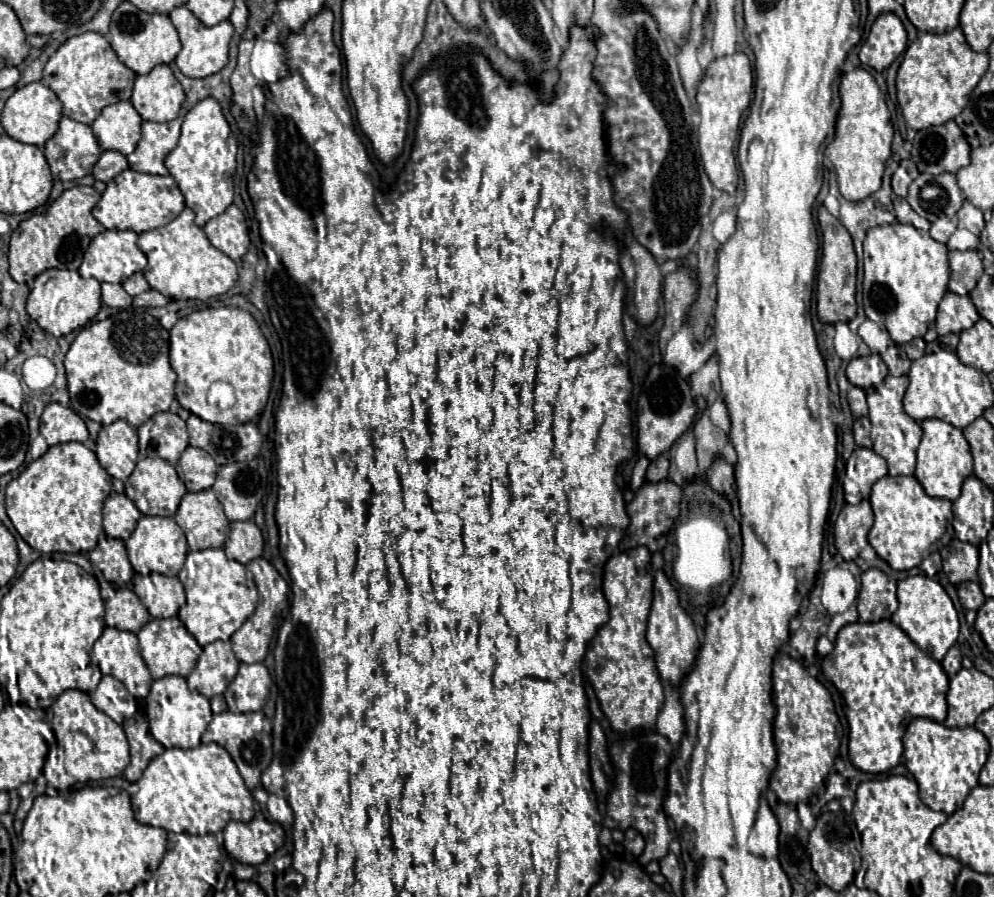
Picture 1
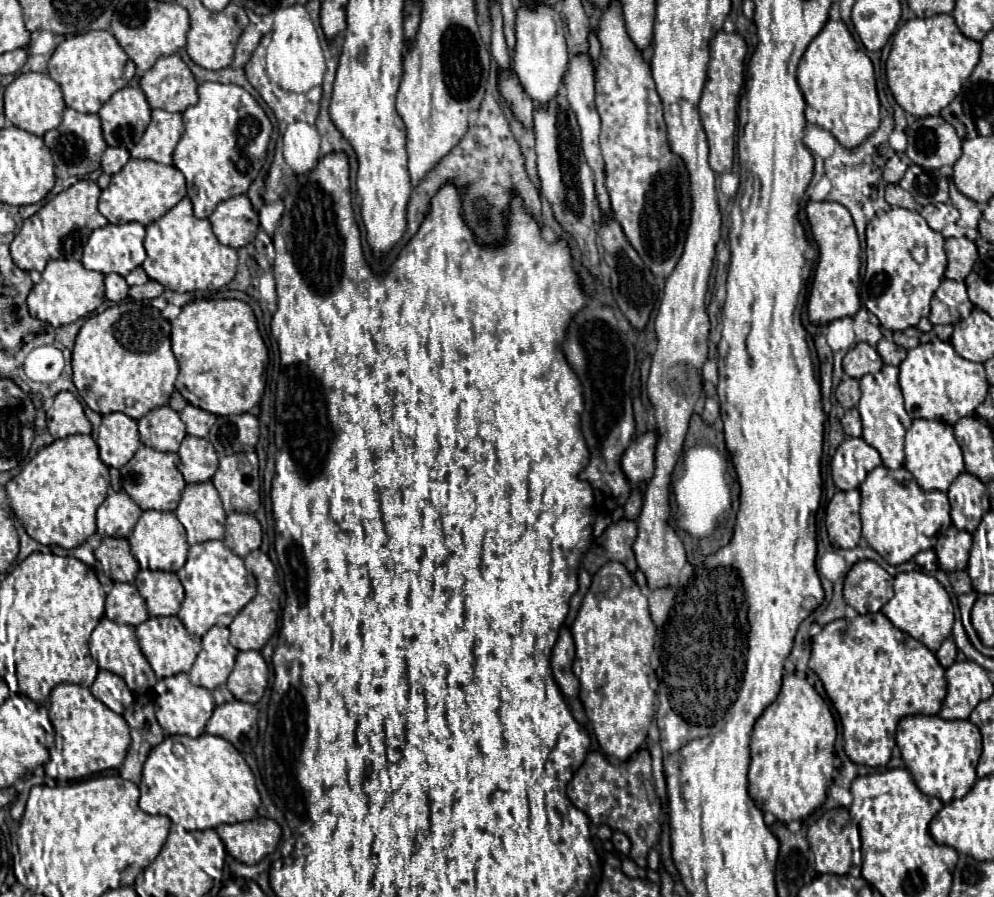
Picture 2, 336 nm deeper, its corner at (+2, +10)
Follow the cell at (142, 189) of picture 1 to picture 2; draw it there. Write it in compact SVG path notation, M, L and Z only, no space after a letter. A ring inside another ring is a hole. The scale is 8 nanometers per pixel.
M129 159L129 163L119 173L111 175L109 187L99 197L99 213L109 223L137 221L141 225L149 225L163 217L185 195L185 177L177 167L161 165L147 159Z

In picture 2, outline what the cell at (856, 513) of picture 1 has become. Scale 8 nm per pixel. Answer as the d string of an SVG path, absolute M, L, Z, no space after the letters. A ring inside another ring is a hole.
M837 491L827 505L827 533L829 541L841 549L857 547L861 539L859 521L859 491Z

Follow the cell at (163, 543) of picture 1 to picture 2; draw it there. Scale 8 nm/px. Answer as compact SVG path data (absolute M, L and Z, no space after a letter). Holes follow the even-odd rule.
M143 511L133 533L129 535L131 553L142 569L159 569L159 571L179 571L187 561L187 535L183 535L183 525L175 519L175 513L169 511Z

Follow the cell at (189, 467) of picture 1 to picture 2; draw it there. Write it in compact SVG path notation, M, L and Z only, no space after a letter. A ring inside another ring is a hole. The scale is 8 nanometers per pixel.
M187 435L179 447L179 471L187 483L203 483L217 471L217 453L207 439Z

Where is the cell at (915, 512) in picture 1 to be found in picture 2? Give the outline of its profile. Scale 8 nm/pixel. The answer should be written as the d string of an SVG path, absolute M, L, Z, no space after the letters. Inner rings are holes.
M875 467L861 483L861 523L863 539L873 547L889 565L901 565L923 549L937 543L937 535L949 517L949 501L941 491L921 491L913 475L901 469Z

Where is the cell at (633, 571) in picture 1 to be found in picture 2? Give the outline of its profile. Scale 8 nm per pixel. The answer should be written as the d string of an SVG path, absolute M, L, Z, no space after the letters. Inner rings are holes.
M609 561L595 575L589 593L585 595L581 609L571 627L575 641L573 671L581 683L581 703L593 725L595 737L601 749L615 759L627 759L647 739L649 725L655 715L655 693L649 687L649 659L655 645L655 625L649 611L649 601L641 593L633 575L619 561Z

